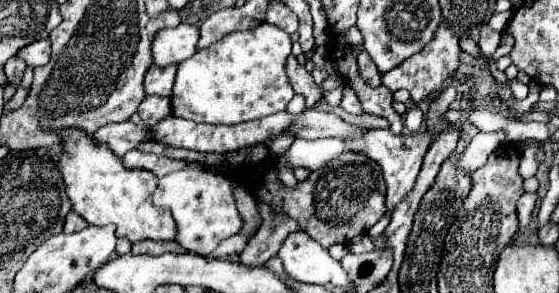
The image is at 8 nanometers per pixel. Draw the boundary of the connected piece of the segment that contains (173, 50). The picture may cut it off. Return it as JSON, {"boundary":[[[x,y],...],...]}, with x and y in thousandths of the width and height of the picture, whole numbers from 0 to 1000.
{"boundary":[[[318,82],[315,96],[286,102],[272,143],[272,205],[279,225],[322,218],[351,177],[358,109],[347,82]]]}

